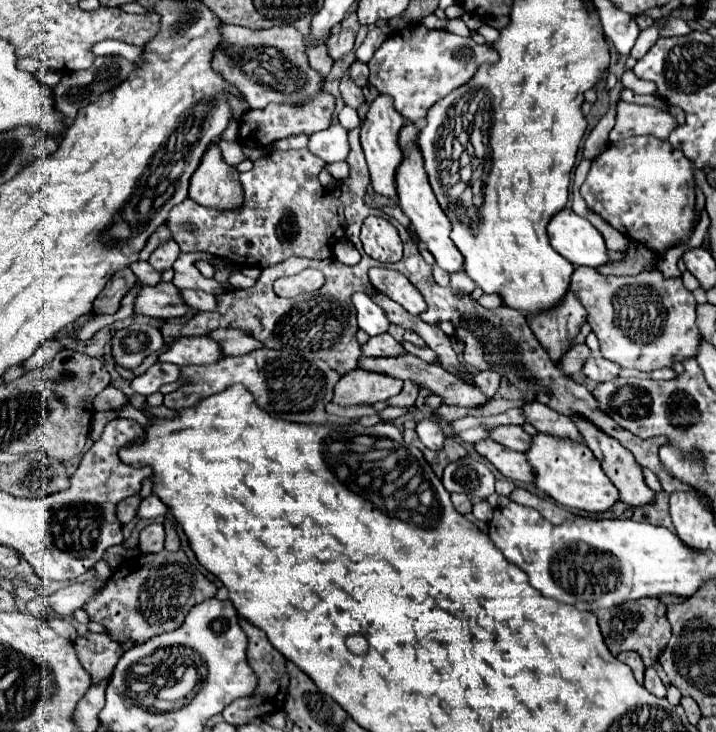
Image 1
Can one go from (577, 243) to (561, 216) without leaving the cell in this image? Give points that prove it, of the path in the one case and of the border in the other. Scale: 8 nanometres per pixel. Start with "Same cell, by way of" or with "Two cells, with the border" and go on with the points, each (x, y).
Same cell, by way of (574, 239), (570, 225)

